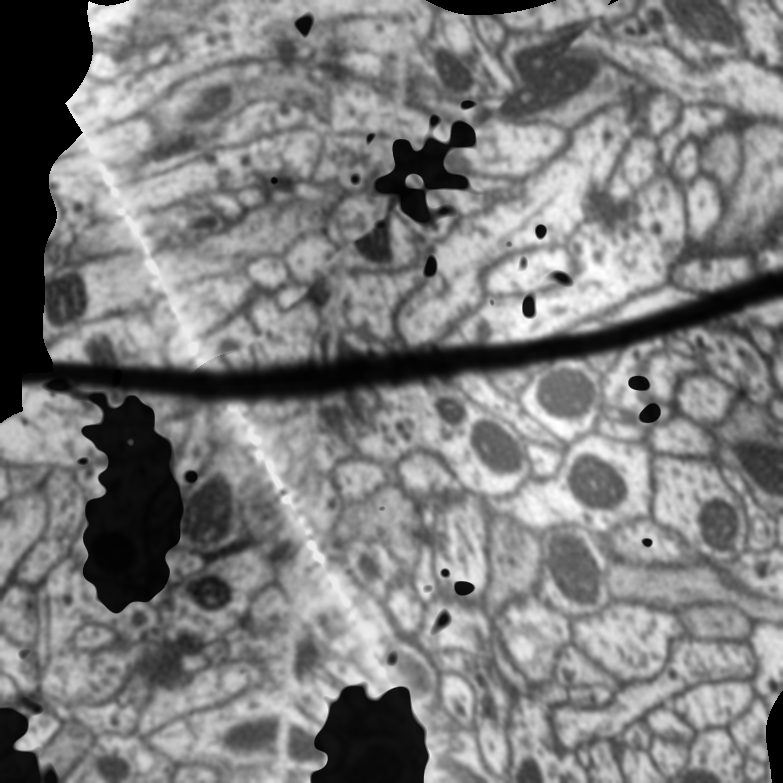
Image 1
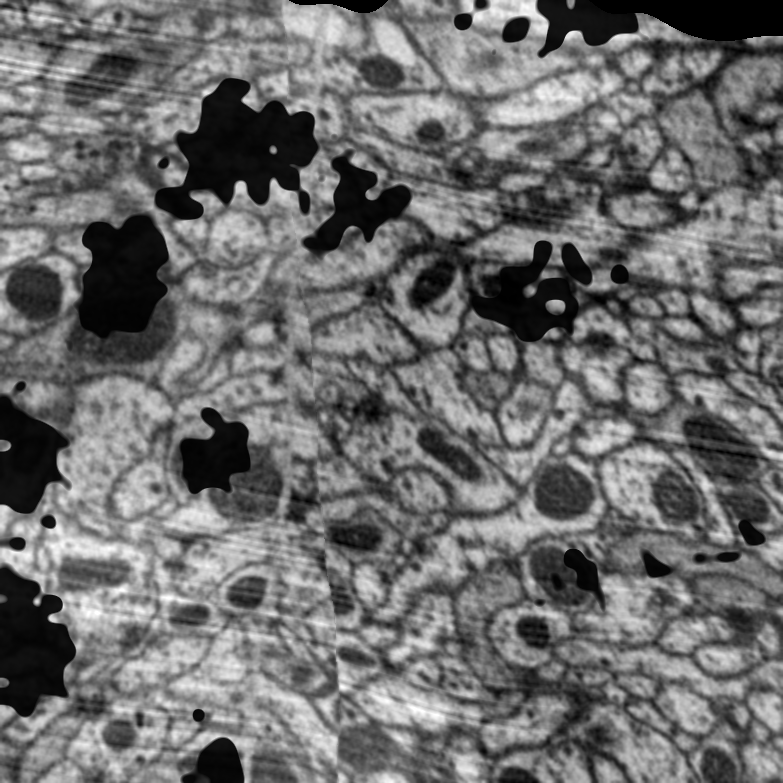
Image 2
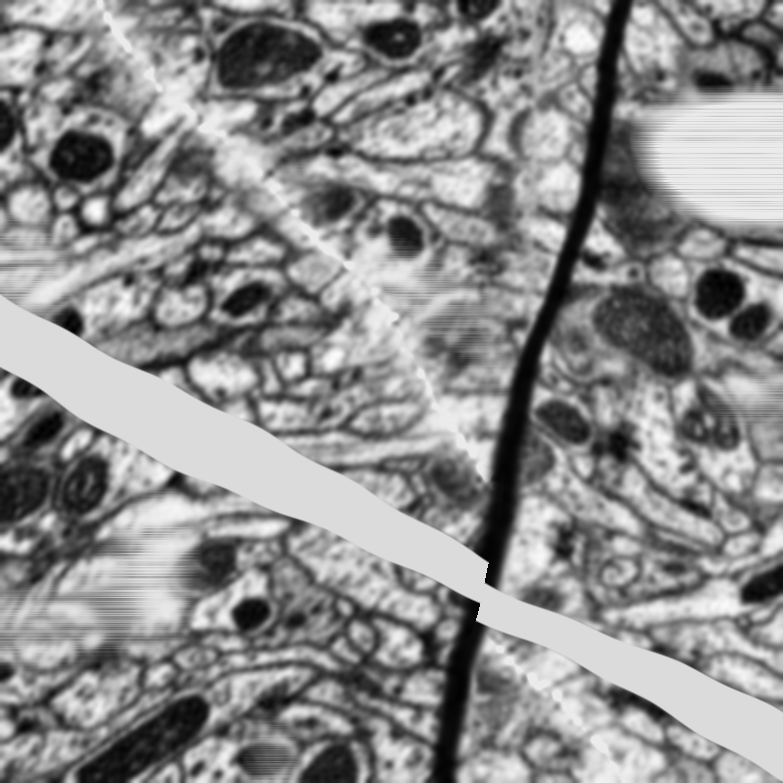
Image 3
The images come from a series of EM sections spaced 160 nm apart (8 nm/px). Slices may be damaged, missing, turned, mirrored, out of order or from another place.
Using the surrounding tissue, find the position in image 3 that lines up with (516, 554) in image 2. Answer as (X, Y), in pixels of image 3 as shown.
(271, 538)

